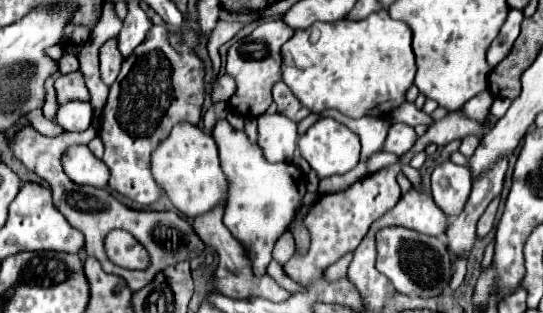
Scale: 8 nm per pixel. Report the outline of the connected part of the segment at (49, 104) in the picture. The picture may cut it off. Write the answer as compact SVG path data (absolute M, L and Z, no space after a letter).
M56 76L48 78L46 84L44 84L46 96L44 96L44 106L42 106L42 110L44 110L44 116L46 116L48 120L54 120L54 118L56 118L56 112L58 112L58 94L56 94L56 88L54 88L54 80L56 80Z

